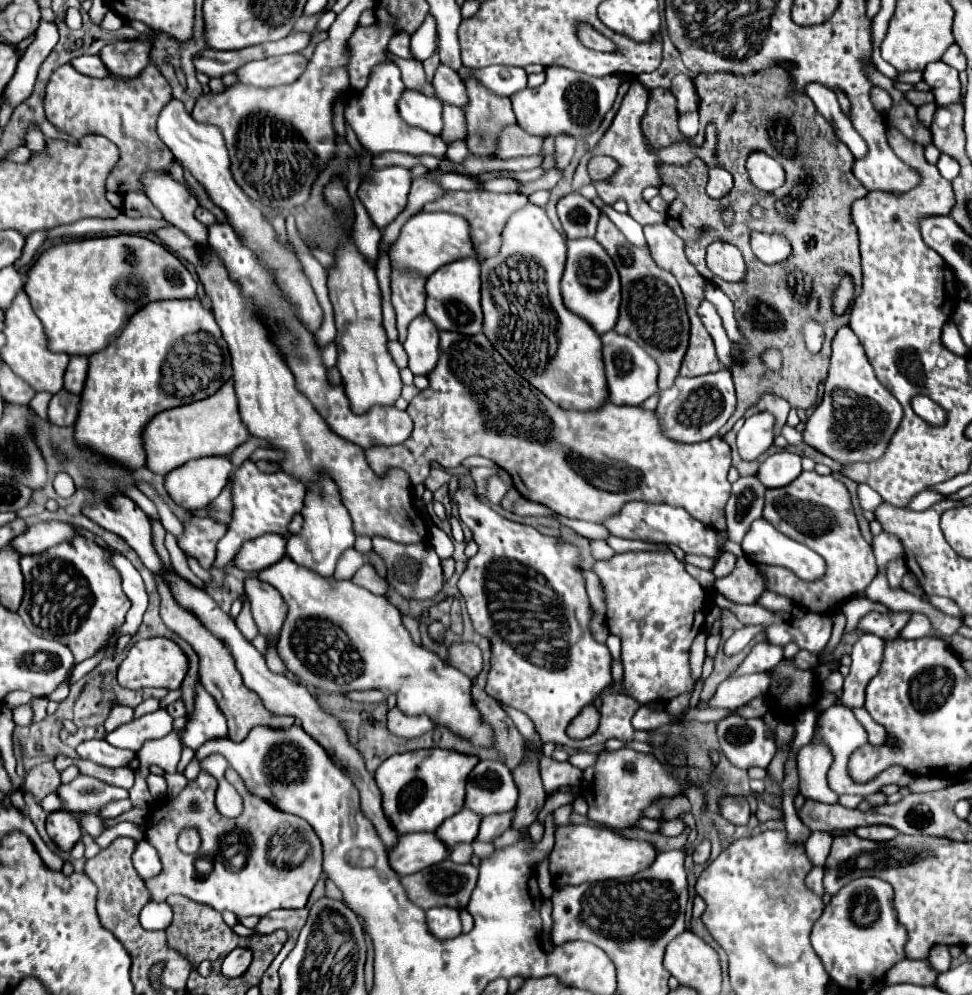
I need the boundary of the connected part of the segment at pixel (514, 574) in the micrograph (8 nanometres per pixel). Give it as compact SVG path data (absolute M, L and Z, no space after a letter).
M470 488L456 490L450 494L450 498L460 508L460 520L472 530L472 538L478 544L476 556L468 560L466 570L462 572L458 580L458 590L466 600L468 614L472 618L474 630L482 636L486 636L492 644L492 656L490 656L490 670L486 680L486 692L502 702L508 704L520 712L524 712L536 726L540 738L544 744L554 742L556 746L568 746L574 750L584 750L592 744L604 744L608 738L618 740L640 740L648 742L648 732L634 730L630 724L630 718L640 708L640 704L634 698L626 696L604 696L604 708L600 718L600 728L586 740L570 740L566 736L566 726L570 720L610 684L610 650L606 644L600 644L594 640L590 630L592 620L592 606L586 596L586 582L582 576L582 554L580 548L564 542L554 536L540 534L536 528L528 524L512 522L498 512L494 512L490 506L476 500L474 492Z

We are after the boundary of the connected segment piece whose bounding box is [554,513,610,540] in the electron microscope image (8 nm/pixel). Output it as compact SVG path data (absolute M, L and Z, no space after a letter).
M554 513L554 515L555 515L555 519L558 520L558 522L562 526L567 526L569 528L572 528L578 534L590 538L591 540L606 539L608 538L608 536L610 536L608 530L600 524L590 523L581 520L568 519L557 513Z

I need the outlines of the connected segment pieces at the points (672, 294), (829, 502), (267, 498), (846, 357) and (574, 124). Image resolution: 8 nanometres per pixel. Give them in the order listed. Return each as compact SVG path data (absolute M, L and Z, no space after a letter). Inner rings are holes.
M602 214L598 220L596 240L616 264L624 266L624 268L618 268L620 282L622 282L622 304L620 304L620 316L618 316L614 330L618 334L626 334L628 338L638 342L656 360L656 364L660 368L658 386L660 386L660 390L666 390L672 386L674 378L678 376L680 362L686 354L688 334L690 334L690 324L688 324L680 286L670 272L666 272L654 264L648 250L636 252L642 248L624 246L622 242L628 242L628 240L610 222L610 218L606 214ZM608 242L618 242L618 246L608 246Z
M806 472L800 474L792 484L780 490L770 490L766 502L768 508L764 508L764 518L788 538L794 538L796 542L806 544L808 548L818 552L828 566L824 578L816 582L804 582L786 568L768 568L768 590L790 598L806 612L834 616L844 602L848 602L852 596L862 594L874 580L878 568L872 546L860 534L860 526L852 510L850 492L840 480L836 480L834 476Z
M246 460L236 472L234 472L234 518L232 526L228 528L226 536L218 542L218 556L214 566L224 570L226 564L234 558L234 552L252 538L258 538L266 532L288 532L288 524L294 514L298 514L304 506L306 498L306 486L292 476L284 472L272 472L264 474L256 468L254 462Z
M842 326L832 340L830 372L824 398L806 422L804 442L836 462L870 462L884 454L890 436L902 420L900 402L876 378L858 336Z
M546 68L546 82L540 88L524 88L516 94L510 96L512 100L512 110L516 114L518 126L524 128L530 134L540 134L540 136L558 136L560 132L562 138L556 138L556 168L566 168L568 162L574 156L574 148L576 148L576 138L588 136L594 130L598 130L598 126L602 124L604 114L612 108L614 98L616 98L616 90L620 86L620 76L588 76L588 74L580 74L568 68Z

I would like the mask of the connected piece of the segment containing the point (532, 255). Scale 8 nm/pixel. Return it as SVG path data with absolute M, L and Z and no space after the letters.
M526 204L524 210L518 210L516 214L512 214L512 218L506 222L506 226L502 230L502 248L500 248L500 252L496 256L492 256L492 258L488 258L488 260L482 262L482 312L484 312L484 330L482 332L490 338L492 346L502 354L502 358L506 358L506 362L522 378L526 378L532 386L536 386L554 404L558 404L562 408L568 408L568 410L586 412L586 410L596 410L598 406L602 406L606 402L606 394L608 394L606 376L604 376L604 364L602 364L602 342L600 342L600 336L592 330L592 326L588 322L584 322L580 316L576 316L570 310L566 310L566 306L562 302L562 296L560 296L560 278L562 278L562 272L564 272L564 262L566 262L566 238L560 232L556 232L556 228L552 226L552 222L546 216L544 208L540 208L536 204Z

